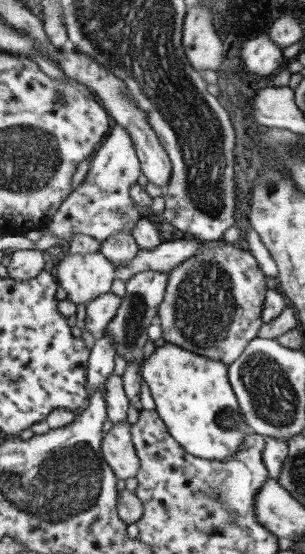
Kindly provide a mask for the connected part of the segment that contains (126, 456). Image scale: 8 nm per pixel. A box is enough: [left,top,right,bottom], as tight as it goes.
[102,421,141,480]

